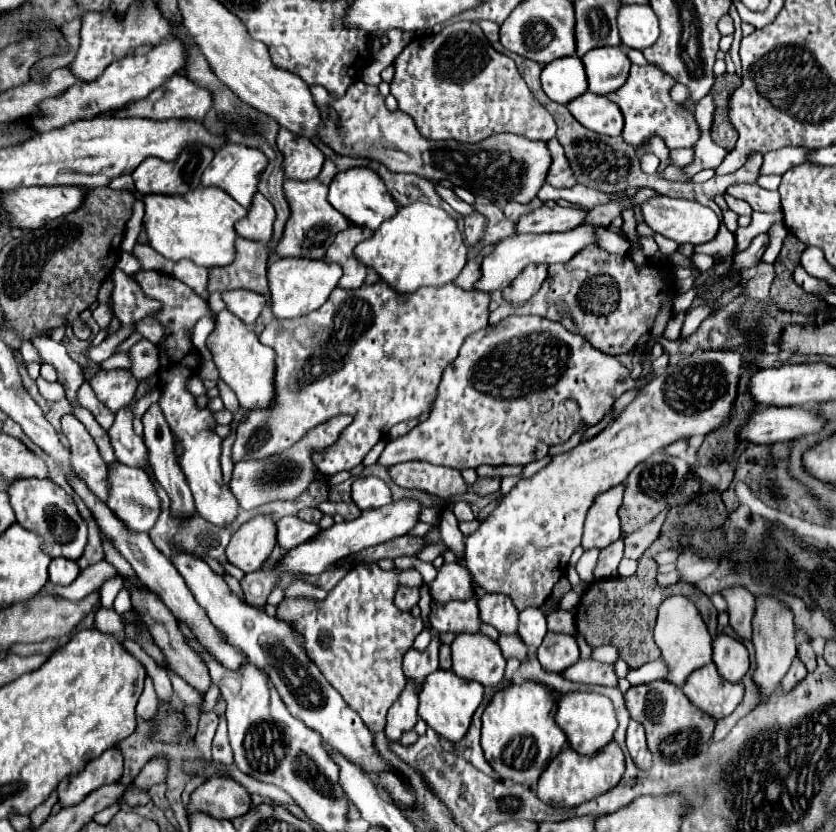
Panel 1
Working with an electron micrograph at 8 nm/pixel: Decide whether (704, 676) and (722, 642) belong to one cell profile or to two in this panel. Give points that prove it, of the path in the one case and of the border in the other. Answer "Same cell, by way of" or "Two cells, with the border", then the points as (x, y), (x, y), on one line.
Two cells, with the border (712, 662), (716, 665), (717, 671), (719, 672), (719, 675), (723, 677), (723, 679), (726, 679), (731, 683), (741, 682)

